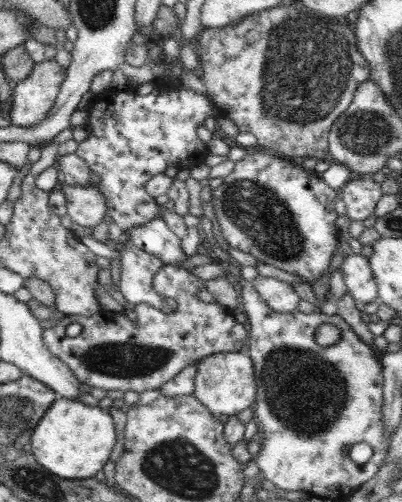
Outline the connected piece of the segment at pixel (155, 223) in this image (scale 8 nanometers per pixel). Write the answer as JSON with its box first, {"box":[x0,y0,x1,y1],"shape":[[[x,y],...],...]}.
{"box":[125,210,192,265],"shape":[[[159,210],[159,216],[147,224],[135,226],[129,232],[125,232],[127,240],[135,247],[156,256],[164,264],[177,265],[179,262],[183,264],[185,260],[192,261],[181,249],[182,240],[163,222],[161,212],[162,210]]]}

